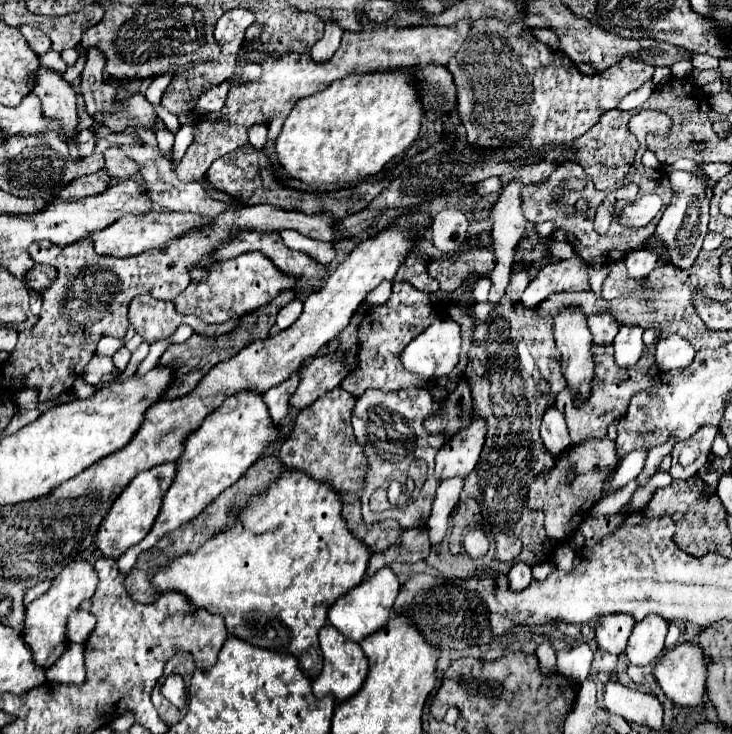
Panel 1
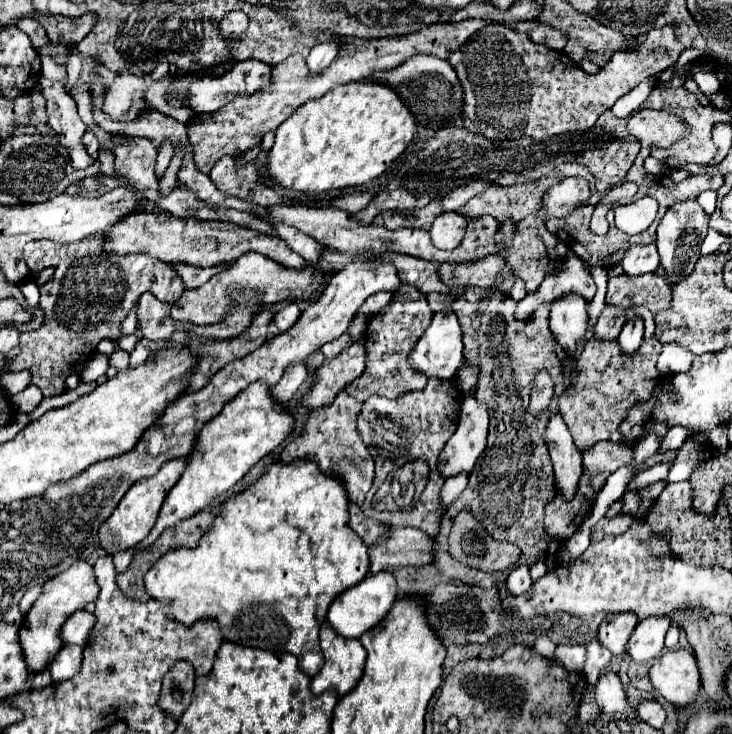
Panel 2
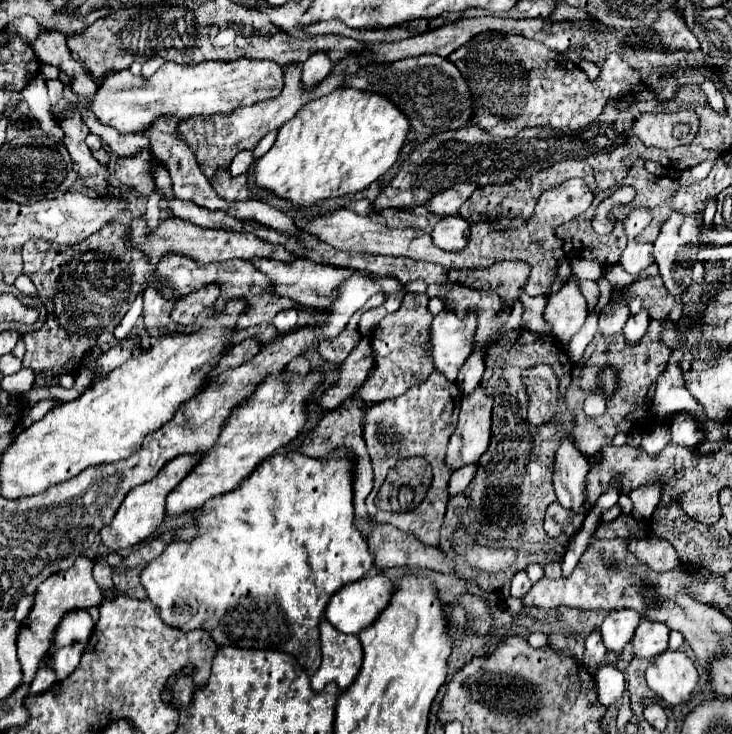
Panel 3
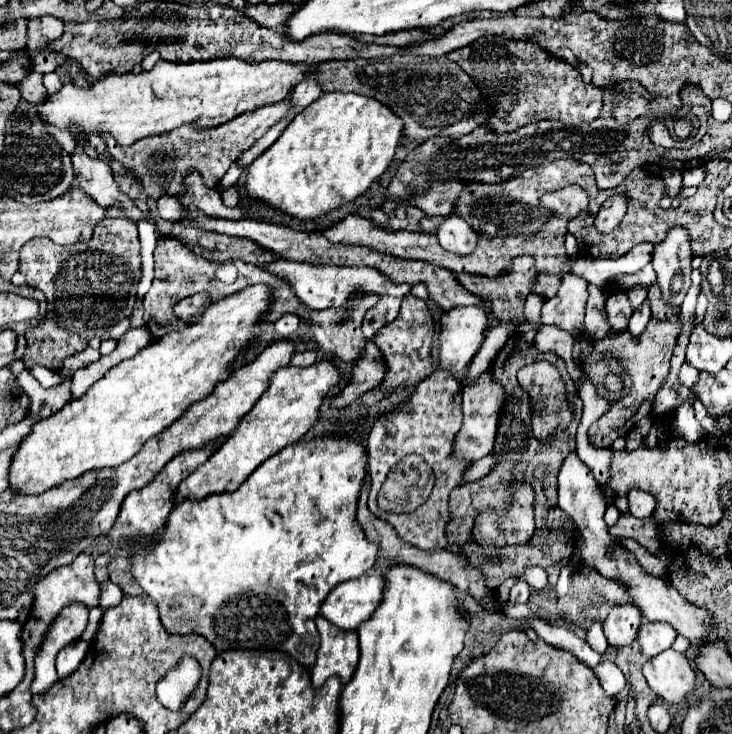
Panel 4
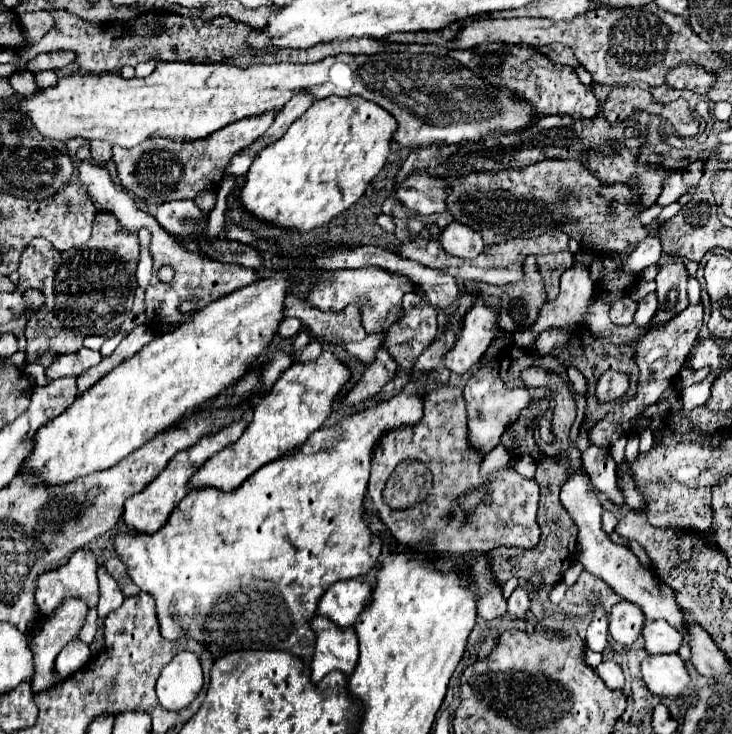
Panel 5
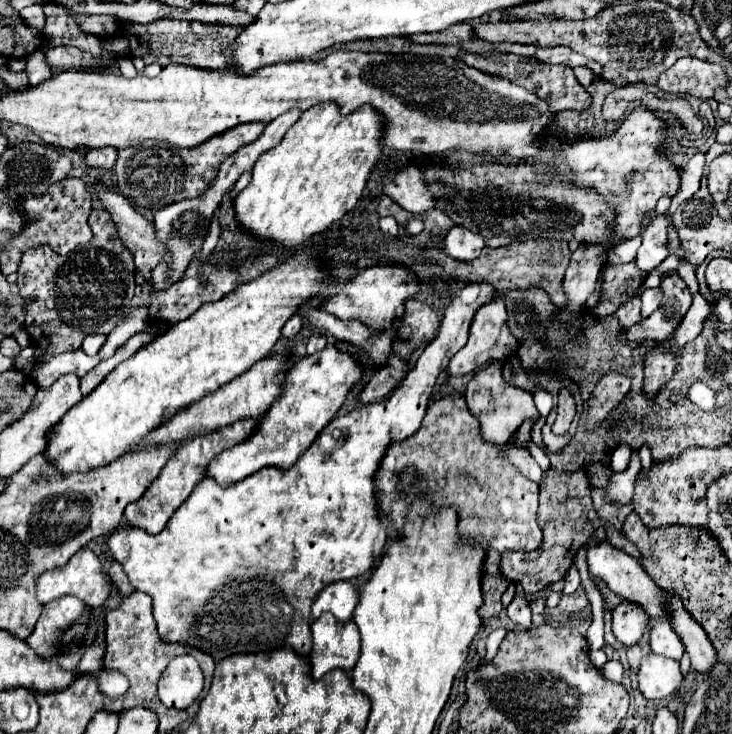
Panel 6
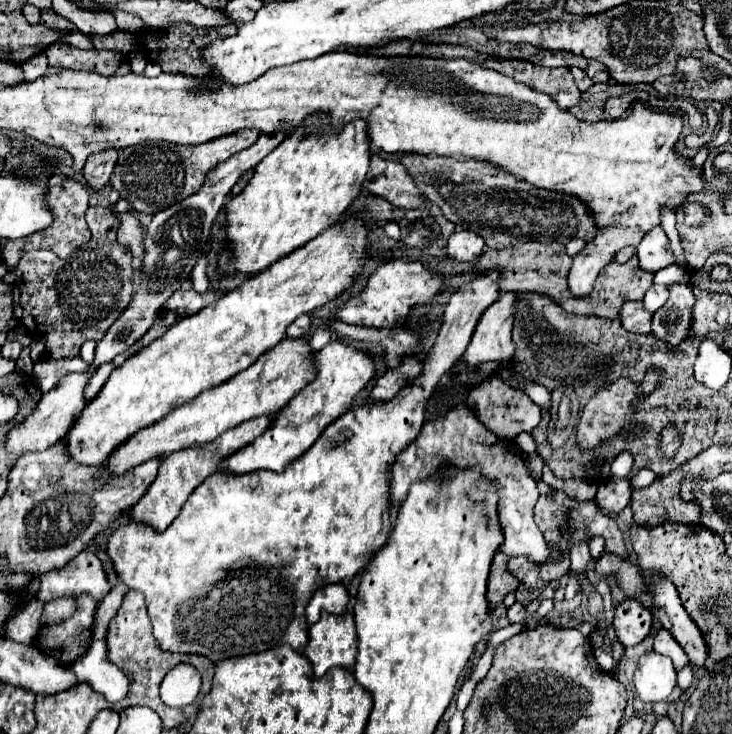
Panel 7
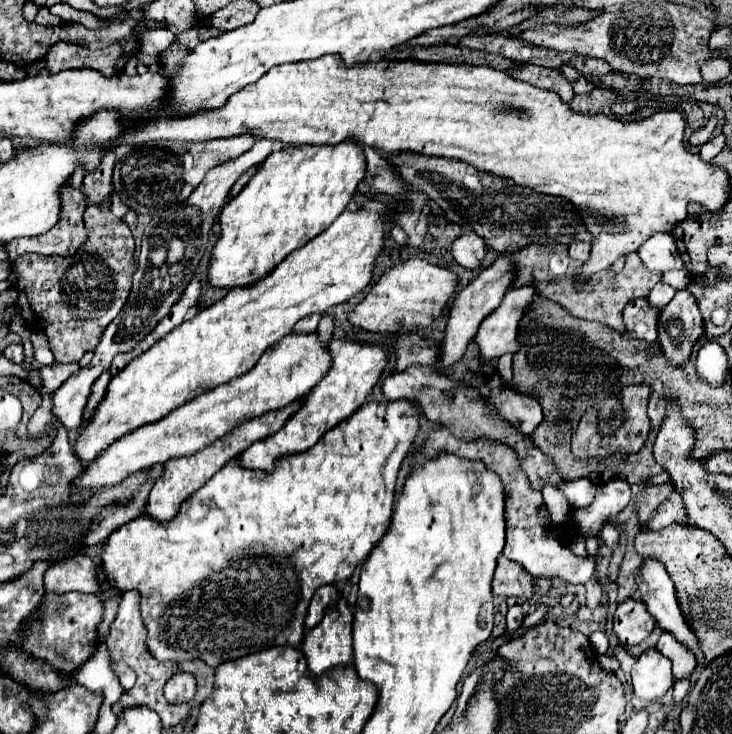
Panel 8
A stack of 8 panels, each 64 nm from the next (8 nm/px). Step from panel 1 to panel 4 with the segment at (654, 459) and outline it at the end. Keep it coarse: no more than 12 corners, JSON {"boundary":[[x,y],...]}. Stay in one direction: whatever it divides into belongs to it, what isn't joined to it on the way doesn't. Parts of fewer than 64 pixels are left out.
{"boundary":[[692,398],[684,400],[676,410],[674,424],[696,442],[706,430],[694,416]]}

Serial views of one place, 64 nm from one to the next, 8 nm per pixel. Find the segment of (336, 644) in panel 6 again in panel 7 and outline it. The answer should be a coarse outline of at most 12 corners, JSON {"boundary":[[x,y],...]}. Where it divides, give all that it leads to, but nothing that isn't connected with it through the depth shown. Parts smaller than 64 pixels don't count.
{"boundary":[[352,612],[310,626],[304,656],[314,676],[352,668]]}

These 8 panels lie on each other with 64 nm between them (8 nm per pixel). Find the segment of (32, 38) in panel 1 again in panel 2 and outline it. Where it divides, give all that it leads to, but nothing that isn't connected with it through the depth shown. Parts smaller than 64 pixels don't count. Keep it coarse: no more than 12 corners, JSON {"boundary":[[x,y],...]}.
{"boundary":[[24,18],[18,26],[28,34],[34,48],[48,42],[46,30],[38,20]]}

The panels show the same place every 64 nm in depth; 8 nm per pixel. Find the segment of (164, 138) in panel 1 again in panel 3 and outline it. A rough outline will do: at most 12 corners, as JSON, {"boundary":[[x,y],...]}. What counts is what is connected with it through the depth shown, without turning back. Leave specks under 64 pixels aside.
{"boundary":[[156,168],[156,188],[164,200],[172,200],[168,168]]}

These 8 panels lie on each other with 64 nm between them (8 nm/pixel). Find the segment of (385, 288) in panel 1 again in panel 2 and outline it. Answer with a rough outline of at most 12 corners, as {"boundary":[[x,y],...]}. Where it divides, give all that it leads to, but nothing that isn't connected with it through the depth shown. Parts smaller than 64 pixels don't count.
{"boundary":[[391,292],[373,294],[359,313],[370,314],[384,308],[392,299]]}

